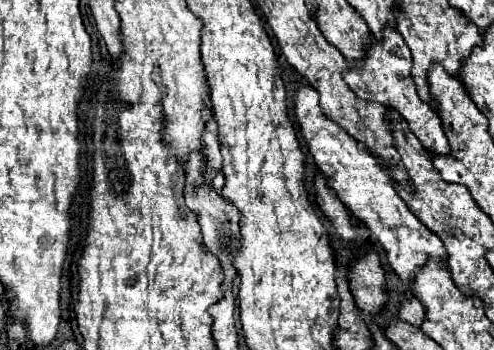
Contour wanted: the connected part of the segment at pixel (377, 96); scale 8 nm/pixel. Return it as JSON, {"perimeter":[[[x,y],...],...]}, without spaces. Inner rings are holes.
{"perimeter":[[[393,27],[385,29],[383,43],[377,43],[375,39],[371,39],[367,55],[361,61],[357,61],[357,65],[349,65],[349,73],[345,77],[351,89],[355,91],[355,95],[359,95],[359,99],[377,101],[397,111],[407,121],[409,129],[419,137],[419,141],[429,153],[447,155],[447,151],[451,151],[451,147],[447,147],[447,137],[443,135],[439,115],[417,95],[415,81],[411,79],[411,51],[405,45],[399,31],[395,31]]]}

